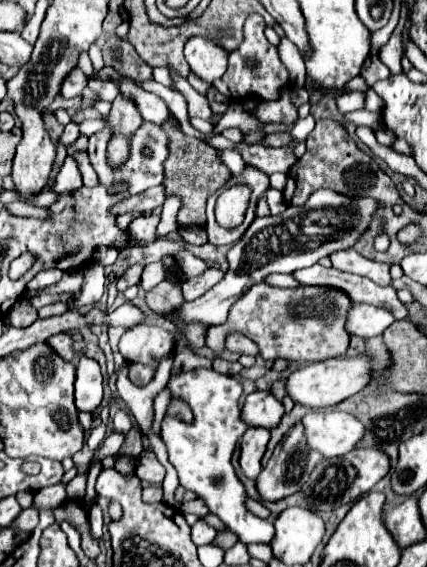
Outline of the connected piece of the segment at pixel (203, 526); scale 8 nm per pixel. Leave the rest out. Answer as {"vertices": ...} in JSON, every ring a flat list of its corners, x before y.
{"vertices":[[197,519,195,525,193,525,191,535,193,535,193,543,195,543,195,545,207,545,207,543,213,543,217,531,215,531,207,521]]}

